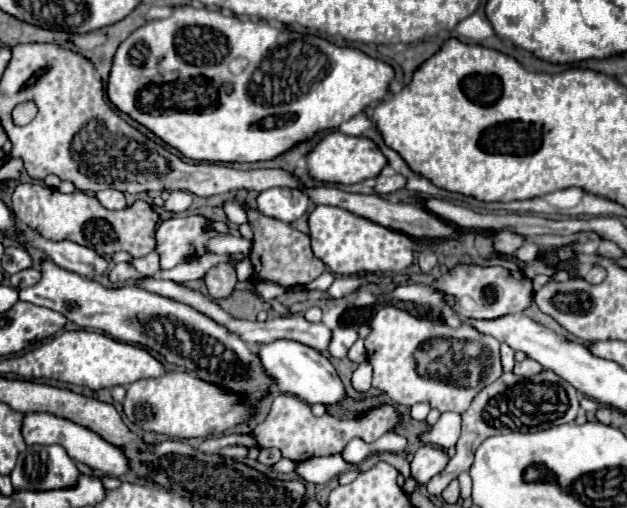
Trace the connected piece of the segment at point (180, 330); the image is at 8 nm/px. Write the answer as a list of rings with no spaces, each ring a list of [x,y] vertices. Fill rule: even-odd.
[[[44,262],[40,284],[20,290],[18,296],[20,300],[64,314],[80,328],[104,330],[116,340],[152,348],[168,362],[194,372],[206,382],[214,382],[228,390],[250,396],[252,404],[258,404],[260,396],[266,394],[268,386],[272,386],[272,380],[264,374],[258,356],[238,336],[228,334],[224,326],[216,324],[188,304],[162,298],[138,286],[108,288],[96,280],[76,276],[74,272],[64,272],[54,262]],[[256,394],[260,396],[256,398]]]

